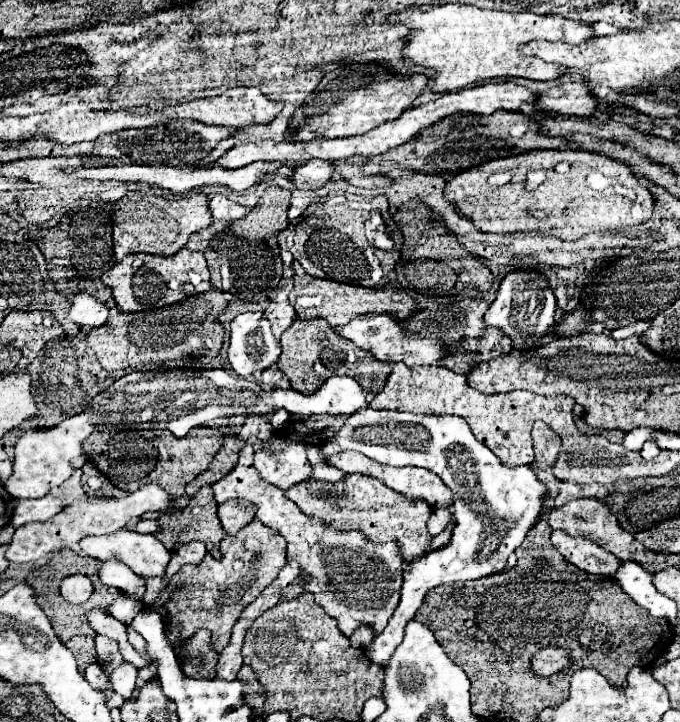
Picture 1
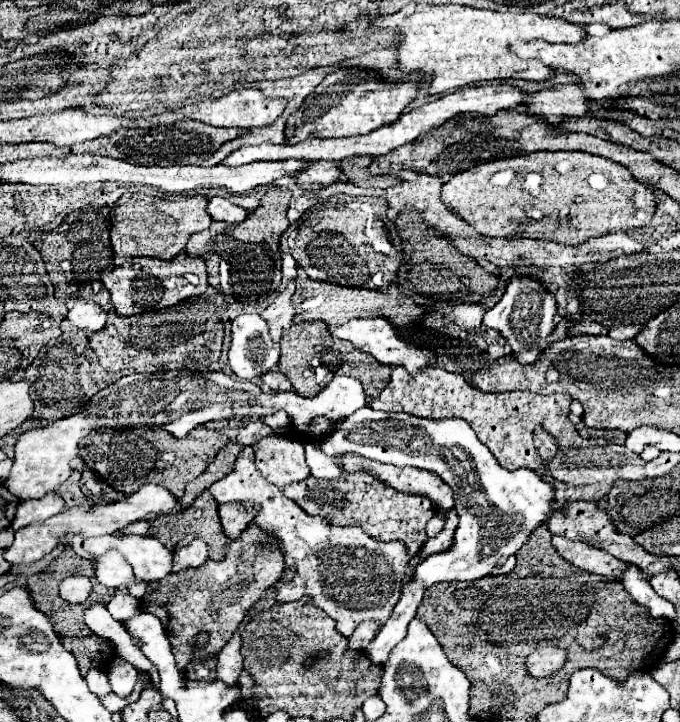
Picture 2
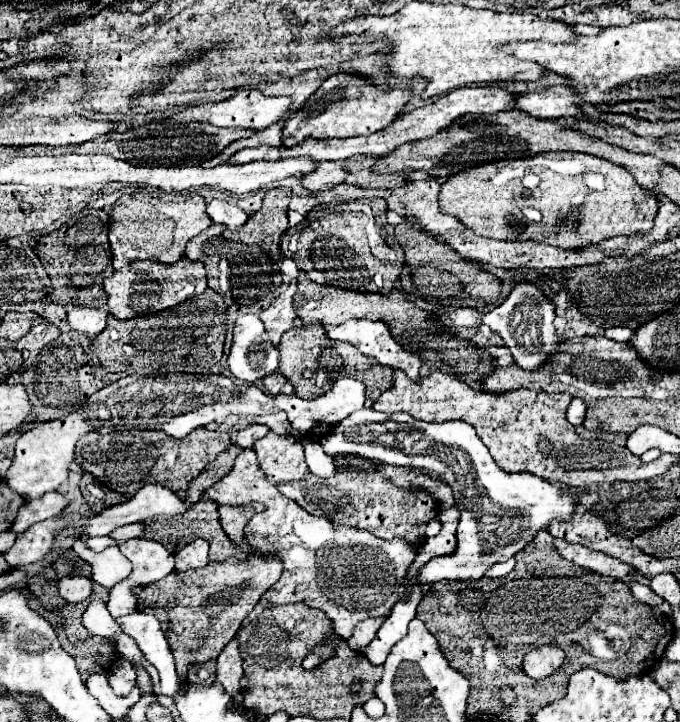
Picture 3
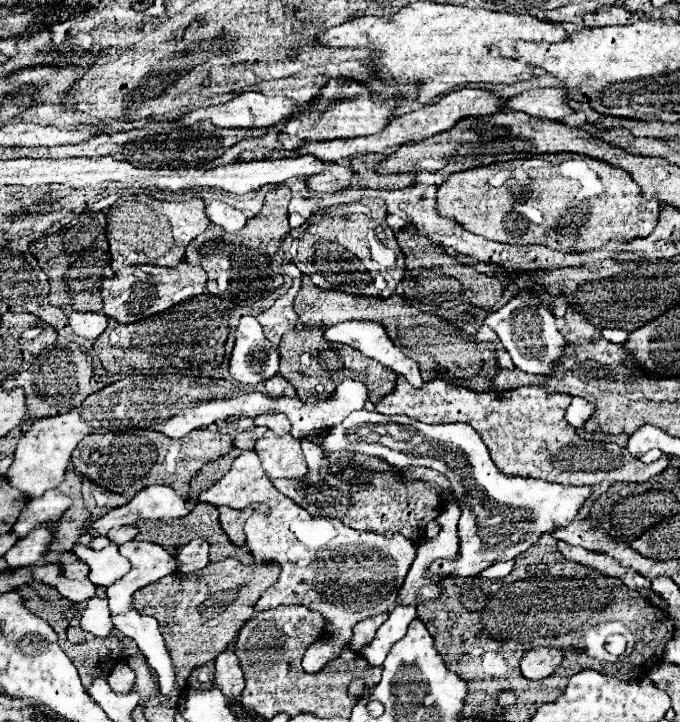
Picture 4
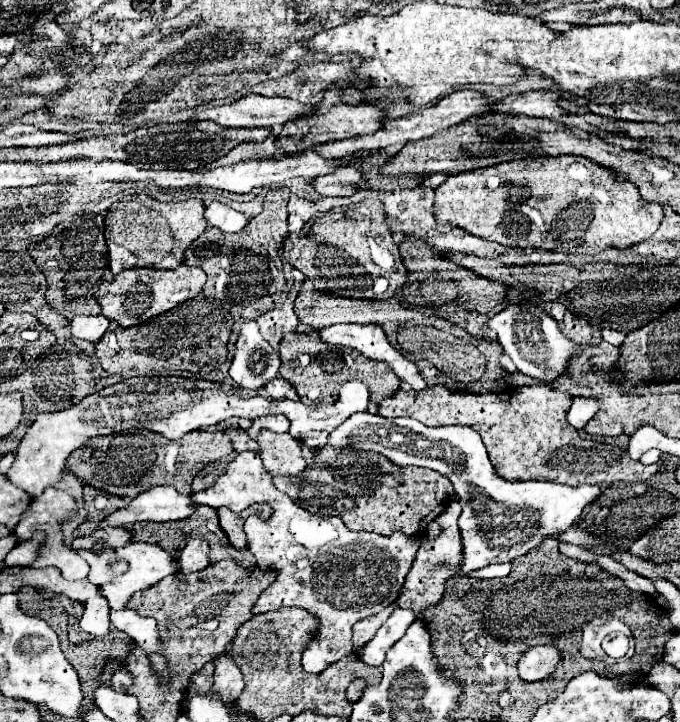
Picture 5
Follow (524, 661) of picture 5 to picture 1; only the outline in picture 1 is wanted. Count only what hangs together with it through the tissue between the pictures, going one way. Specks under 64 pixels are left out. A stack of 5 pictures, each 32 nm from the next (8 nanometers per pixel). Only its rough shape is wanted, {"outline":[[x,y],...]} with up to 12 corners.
{"outline":[[564,648],[538,650],[530,668],[536,676],[549,677],[570,662]]}

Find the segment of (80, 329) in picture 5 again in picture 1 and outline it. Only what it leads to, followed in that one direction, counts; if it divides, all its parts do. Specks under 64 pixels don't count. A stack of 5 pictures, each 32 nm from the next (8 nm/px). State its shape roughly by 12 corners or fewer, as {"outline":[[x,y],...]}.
{"outline":[[74,294],[68,312],[78,326],[106,324],[108,308],[96,298]]}

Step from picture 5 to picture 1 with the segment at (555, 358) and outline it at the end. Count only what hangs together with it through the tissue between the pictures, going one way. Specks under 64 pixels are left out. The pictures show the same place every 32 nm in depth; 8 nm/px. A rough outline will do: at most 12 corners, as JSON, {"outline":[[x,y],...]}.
{"outline":[[510,272],[484,314],[526,358],[550,334],[556,298],[538,272]]}

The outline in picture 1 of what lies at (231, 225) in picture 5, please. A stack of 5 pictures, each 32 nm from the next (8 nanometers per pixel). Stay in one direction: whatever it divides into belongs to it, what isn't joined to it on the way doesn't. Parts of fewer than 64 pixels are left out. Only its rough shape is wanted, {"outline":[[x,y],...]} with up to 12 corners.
{"outline":[[224,194],[210,200],[214,220],[240,220],[248,208]]}

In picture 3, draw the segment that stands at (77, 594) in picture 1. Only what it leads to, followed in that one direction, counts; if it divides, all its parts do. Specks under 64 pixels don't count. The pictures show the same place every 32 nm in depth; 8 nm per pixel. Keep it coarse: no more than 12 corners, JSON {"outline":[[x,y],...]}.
{"outline":[[58,578],[66,602],[84,602],[92,596],[90,578]]}

